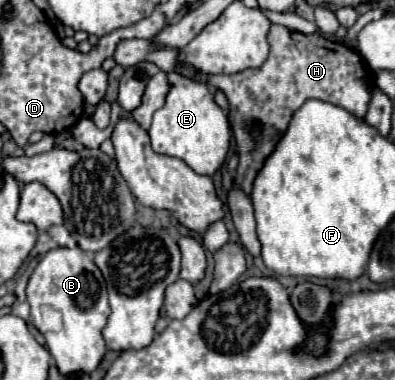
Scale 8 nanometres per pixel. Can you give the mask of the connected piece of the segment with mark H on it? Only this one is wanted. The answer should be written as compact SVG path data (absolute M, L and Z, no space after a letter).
M272 25L268 41L270 55L262 67L248 69L236 75L198 77L224 91L230 101L228 119L240 155L234 183L246 195L250 195L256 173L262 169L266 157L280 141L290 117L296 109L304 105L304 101L322 99L332 105L344 107L352 115L364 119L370 101L370 87L374 85L368 65L348 45L326 41L318 35L302 35L298 31L288 31L280 25Z

